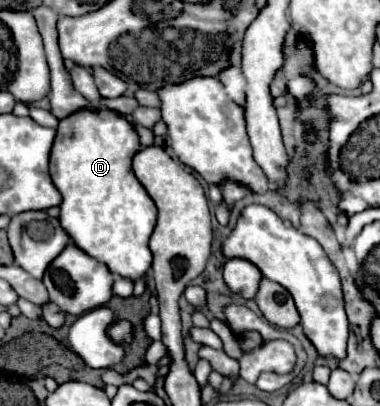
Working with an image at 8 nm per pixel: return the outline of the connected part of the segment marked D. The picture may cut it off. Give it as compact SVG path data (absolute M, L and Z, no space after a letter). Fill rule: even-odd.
M79 110L59 122L49 160L53 184L63 196L61 228L77 248L105 262L113 274L133 282L151 268L149 238L157 222L157 208L131 170L131 158L137 150L139 136L119 112Z

